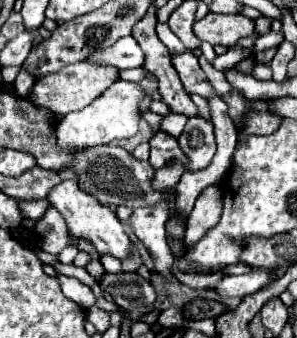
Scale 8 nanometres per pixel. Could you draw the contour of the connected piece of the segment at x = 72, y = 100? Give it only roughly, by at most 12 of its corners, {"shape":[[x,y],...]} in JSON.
{"shape":[[78,62],[42,76],[30,102],[54,114],[82,110],[118,68]]}

